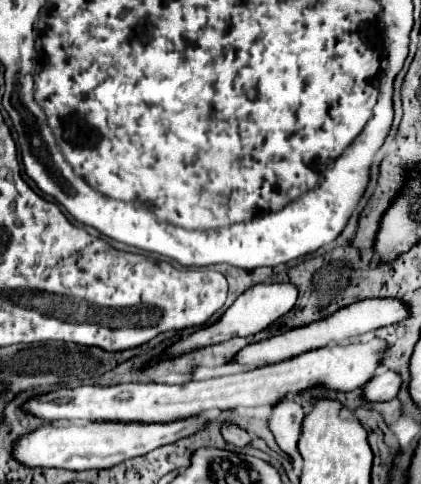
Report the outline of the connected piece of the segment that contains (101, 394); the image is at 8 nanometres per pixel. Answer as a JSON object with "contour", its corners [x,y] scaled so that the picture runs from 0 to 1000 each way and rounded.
{"contour":[[[876,700],[867,709],[834,709],[834,713],[791,713],[791,717],[758,717],[724,725],[705,738],[677,742],[667,750],[644,750],[629,758],[610,758],[582,771],[539,775],[520,783],[492,783],[492,787],[449,787],[435,795],[387,795],[387,791],[287,791],[268,800],[178,800],[178,804],[140,804],[121,808],[112,816],[78,820],[59,833],[59,849],[74,857],[88,857],[112,870],[135,866],[207,866],[207,870],[340,870],[340,874],[397,874],[416,866],[439,866],[454,857],[477,857],[501,845],[539,849],[563,841],[615,841],[615,837],[658,837],[686,816],[715,816],[729,804],[767,800],[781,808],[838,808],[867,795],[900,758],[900,738],[914,725],[914,709],[905,700]]]}

